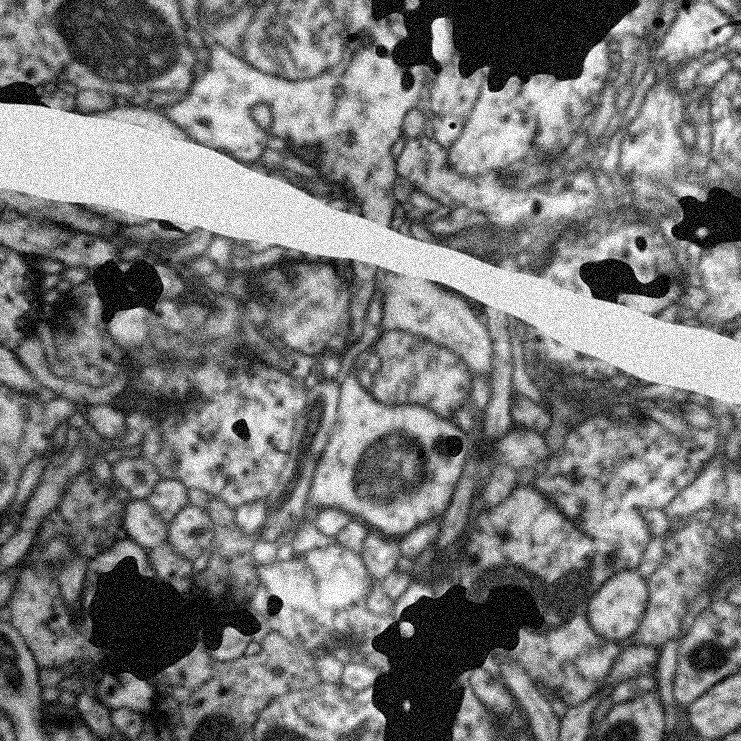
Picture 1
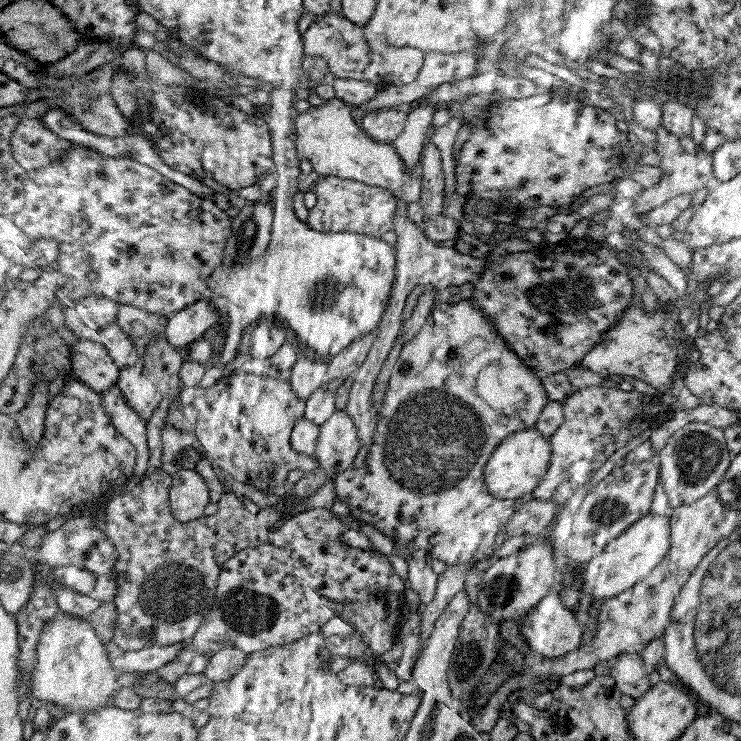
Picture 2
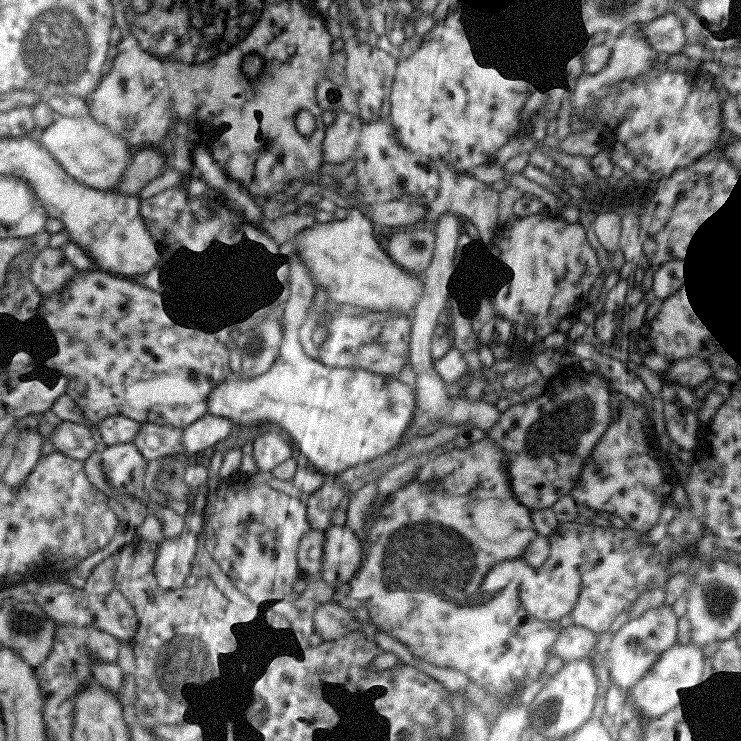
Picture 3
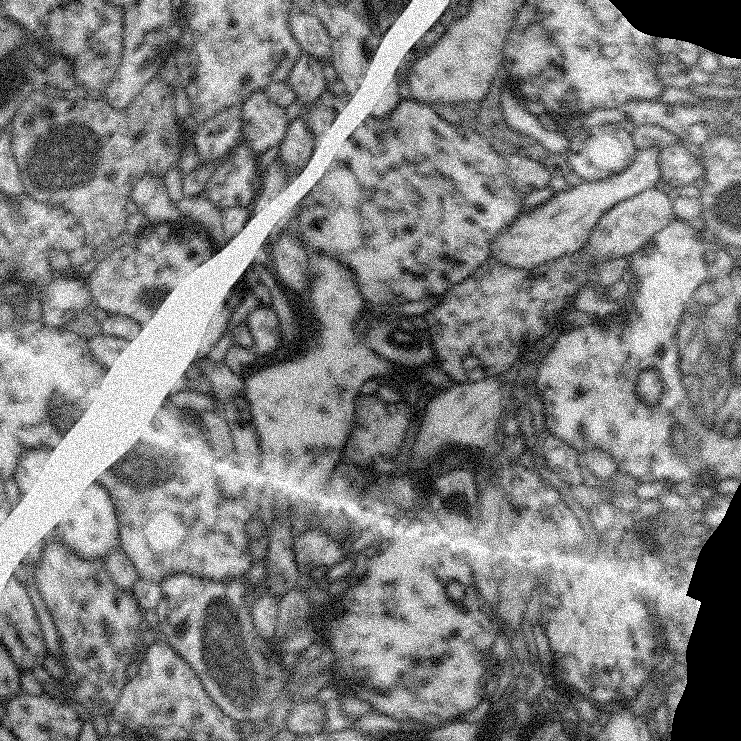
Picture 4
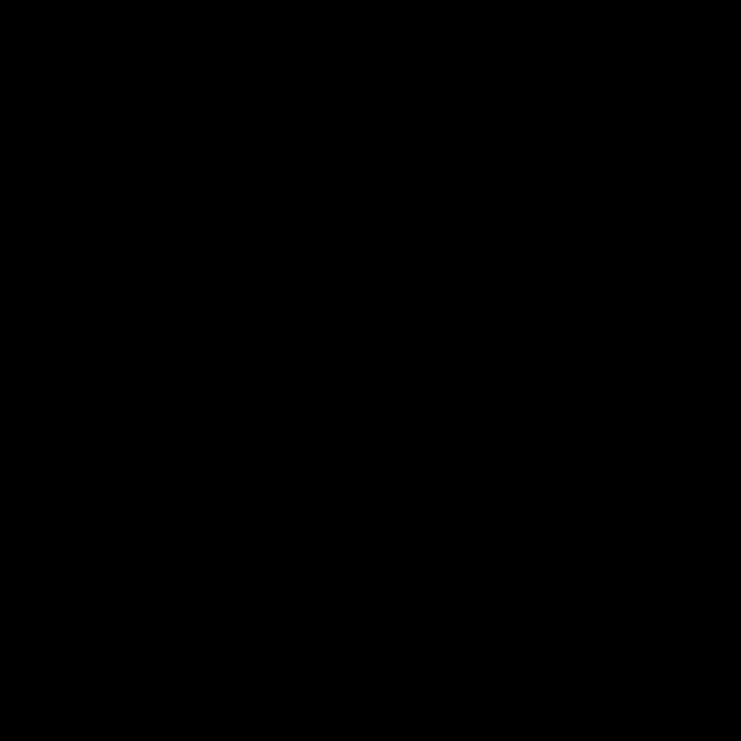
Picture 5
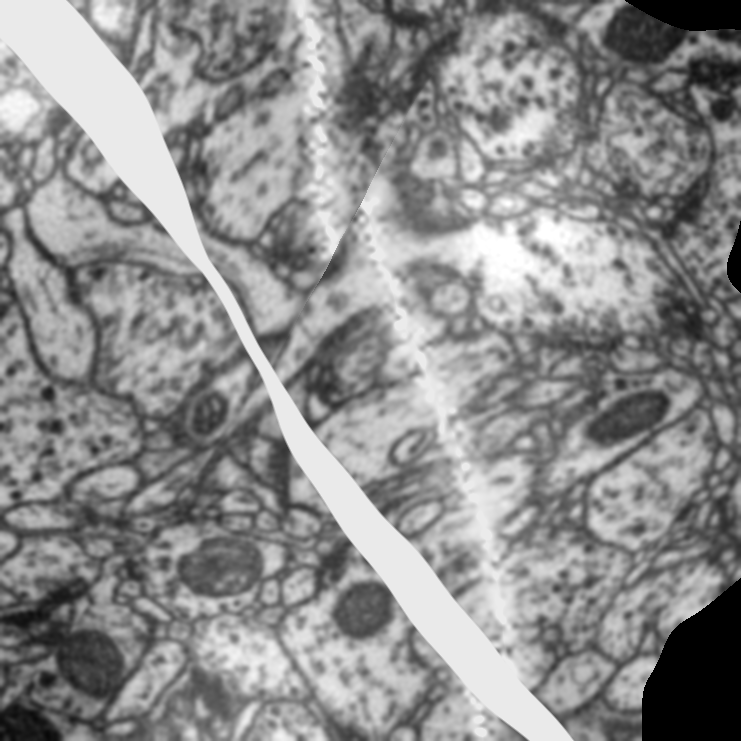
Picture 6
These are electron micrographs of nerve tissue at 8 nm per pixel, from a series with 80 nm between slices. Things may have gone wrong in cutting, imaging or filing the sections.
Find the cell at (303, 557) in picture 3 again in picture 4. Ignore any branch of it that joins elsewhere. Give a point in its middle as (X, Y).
(119, 325)

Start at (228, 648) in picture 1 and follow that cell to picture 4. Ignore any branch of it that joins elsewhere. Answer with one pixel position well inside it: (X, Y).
(148, 192)

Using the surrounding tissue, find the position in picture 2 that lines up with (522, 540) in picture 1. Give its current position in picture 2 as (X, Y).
(446, 363)

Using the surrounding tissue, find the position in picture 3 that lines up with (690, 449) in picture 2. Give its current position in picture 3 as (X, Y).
(711, 592)

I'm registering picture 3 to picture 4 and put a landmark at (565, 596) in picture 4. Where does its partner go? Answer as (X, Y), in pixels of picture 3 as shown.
(453, 137)

